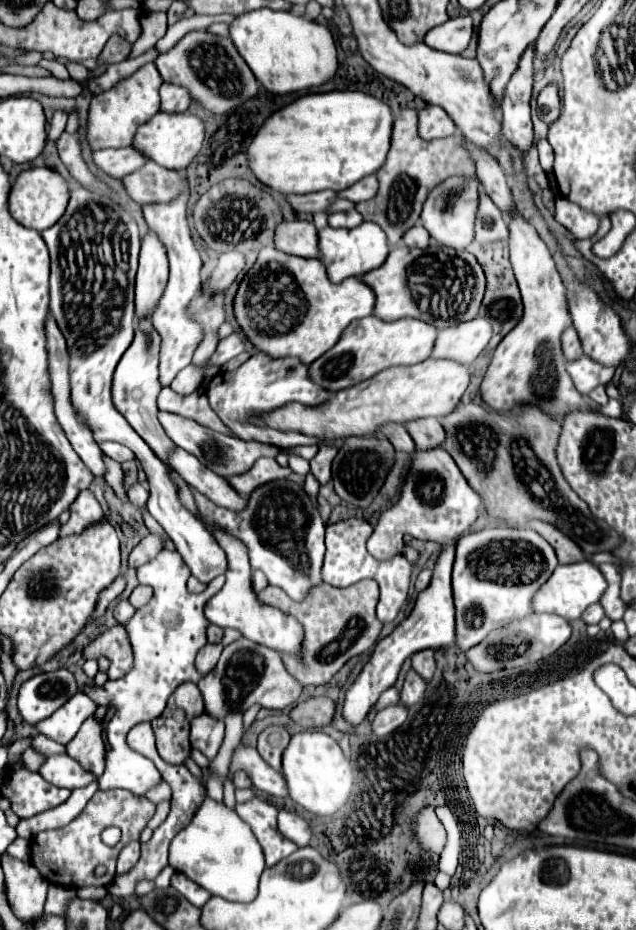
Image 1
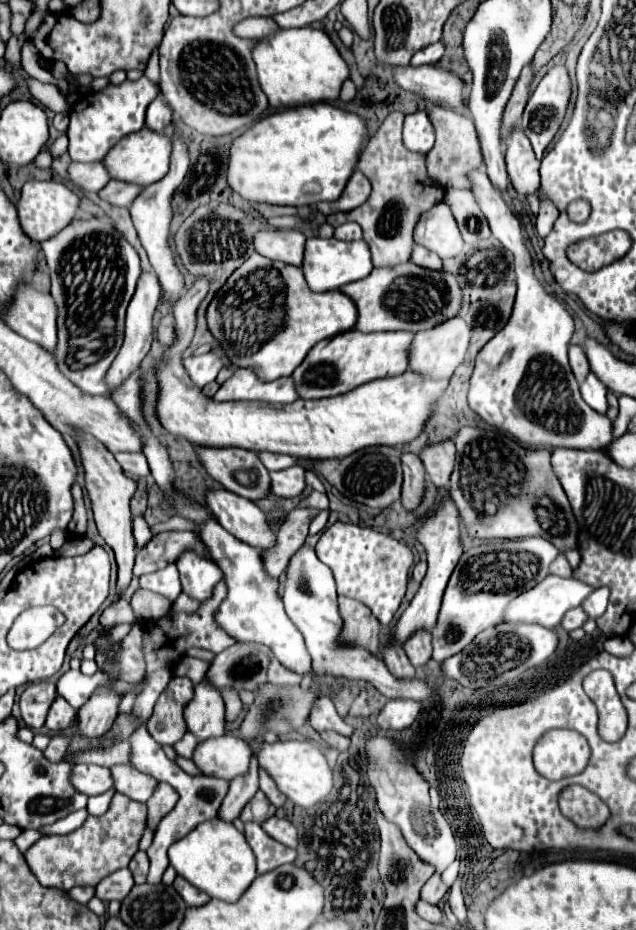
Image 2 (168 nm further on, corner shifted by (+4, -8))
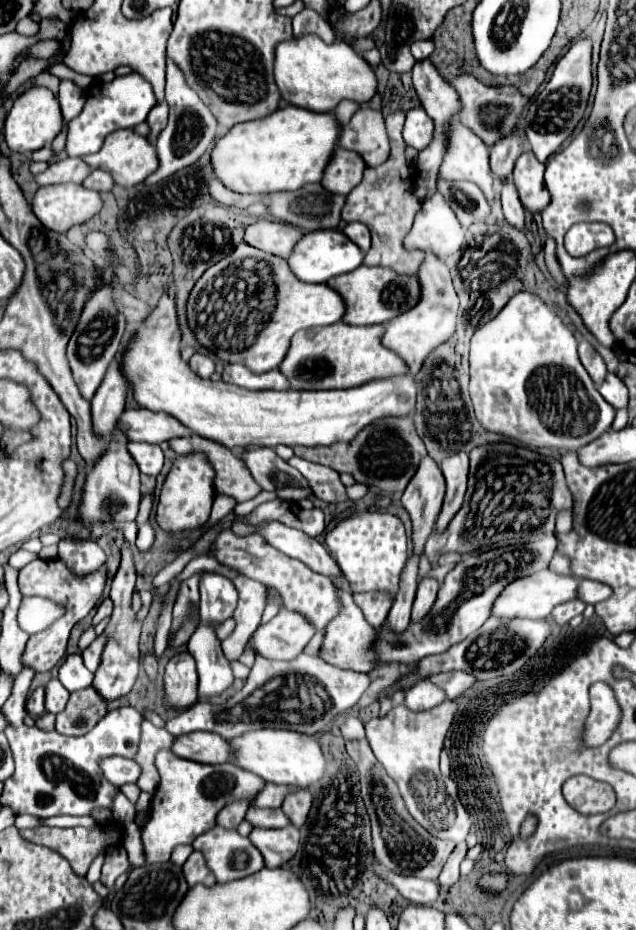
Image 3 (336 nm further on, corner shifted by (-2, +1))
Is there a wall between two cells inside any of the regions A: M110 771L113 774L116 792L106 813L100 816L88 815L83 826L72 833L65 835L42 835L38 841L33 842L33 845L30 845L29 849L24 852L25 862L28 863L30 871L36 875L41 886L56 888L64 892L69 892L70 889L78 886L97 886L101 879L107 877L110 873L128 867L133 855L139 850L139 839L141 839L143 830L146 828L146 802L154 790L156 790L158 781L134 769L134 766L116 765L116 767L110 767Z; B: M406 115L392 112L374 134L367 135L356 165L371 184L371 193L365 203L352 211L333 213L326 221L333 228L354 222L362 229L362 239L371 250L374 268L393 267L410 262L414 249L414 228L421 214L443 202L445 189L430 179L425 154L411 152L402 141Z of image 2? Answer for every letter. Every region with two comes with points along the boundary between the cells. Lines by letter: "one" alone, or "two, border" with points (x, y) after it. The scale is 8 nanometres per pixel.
A: two, border (116, 792), (131, 798), (145, 802)
B: one

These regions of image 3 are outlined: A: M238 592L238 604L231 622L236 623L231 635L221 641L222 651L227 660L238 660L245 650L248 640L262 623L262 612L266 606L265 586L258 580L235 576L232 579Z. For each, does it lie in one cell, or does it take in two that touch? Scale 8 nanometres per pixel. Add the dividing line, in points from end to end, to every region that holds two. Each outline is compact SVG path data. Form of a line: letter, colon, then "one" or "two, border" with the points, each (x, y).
A: one

